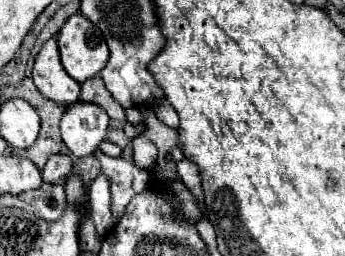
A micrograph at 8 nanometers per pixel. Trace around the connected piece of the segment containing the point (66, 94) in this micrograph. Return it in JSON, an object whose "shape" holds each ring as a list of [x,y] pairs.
{"shape":[[[51,37],[35,57],[33,65],[33,81],[37,89],[53,101],[59,101],[63,105],[71,105],[77,101],[81,87],[67,75],[67,71],[61,65],[59,51],[57,51],[57,39]]]}

